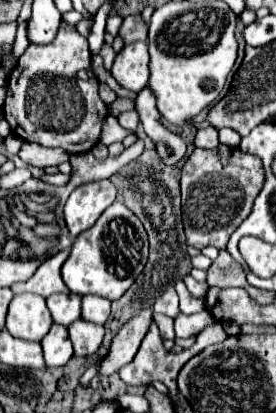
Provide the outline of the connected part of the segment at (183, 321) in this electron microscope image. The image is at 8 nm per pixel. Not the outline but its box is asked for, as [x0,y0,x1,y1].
[174,310,214,337]

